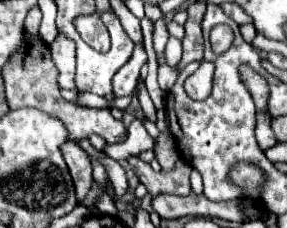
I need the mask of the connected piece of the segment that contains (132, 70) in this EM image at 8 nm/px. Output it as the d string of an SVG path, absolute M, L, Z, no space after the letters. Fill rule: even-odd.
M134 45L134 53L132 53L130 61L114 75L112 83L114 83L114 95L116 97L124 97L136 89L140 69L146 61L148 61L148 55L146 55L144 45Z

